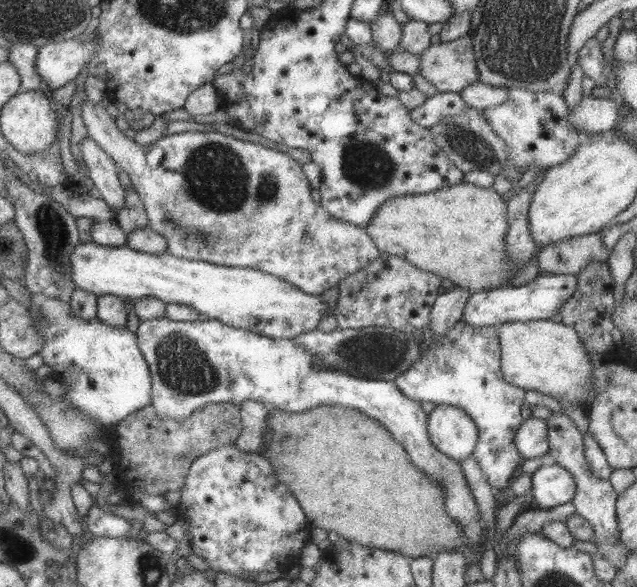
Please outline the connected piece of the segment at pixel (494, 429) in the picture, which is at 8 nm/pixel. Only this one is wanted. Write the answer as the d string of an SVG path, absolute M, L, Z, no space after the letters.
M462 319L446 330L445 336L433 338L423 356L411 364L411 368L403 374L399 374L392 382L399 392L407 398L417 402L433 402L433 404L445 404L456 406L467 413L467 416L477 427L478 437L472 456L478 464L483 477L491 486L493 493L498 493L501 488L507 486L509 478L513 476L513 470L519 471L523 458L517 452L514 445L516 431L522 423L521 404L524 403L524 390L513 386L501 377L500 352L496 326L471 326L465 324Z

